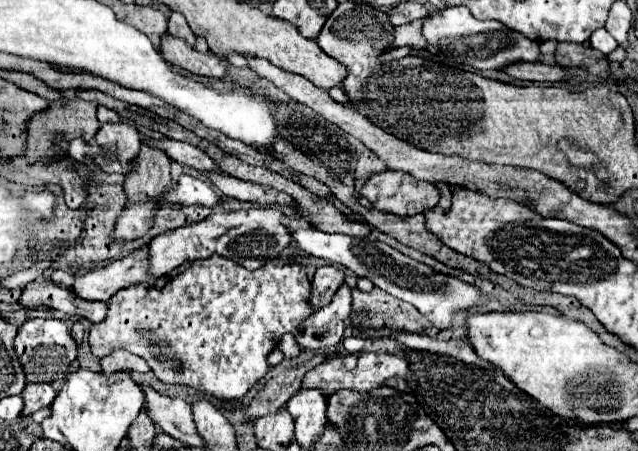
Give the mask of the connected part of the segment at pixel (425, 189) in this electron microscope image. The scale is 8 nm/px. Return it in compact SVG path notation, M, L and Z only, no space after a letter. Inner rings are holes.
M403 171L375 173L361 189L369 203L393 215L417 215L439 203L439 191L429 181L419 181Z

